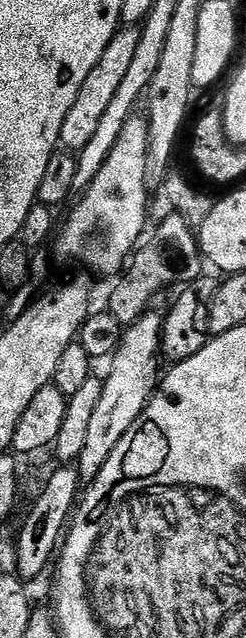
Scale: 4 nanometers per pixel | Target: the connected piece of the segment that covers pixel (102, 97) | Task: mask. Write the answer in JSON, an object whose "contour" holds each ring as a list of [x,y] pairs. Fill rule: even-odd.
{"contour":[[[121,27],[118,28],[117,34],[111,39],[111,43],[107,43],[103,55],[99,55],[99,63],[95,63],[91,75],[87,75],[83,87],[79,87],[79,95],[75,99],[75,104],[71,106],[71,111],[67,111],[67,119],[63,119],[59,142],[62,150],[73,155],[81,154],[83,149],[87,147],[87,143],[94,138],[103,115],[106,114],[110,102],[113,102],[114,96],[118,94],[118,88],[122,84],[123,78],[126,77],[127,70],[134,59],[140,34],[140,28]]]}

